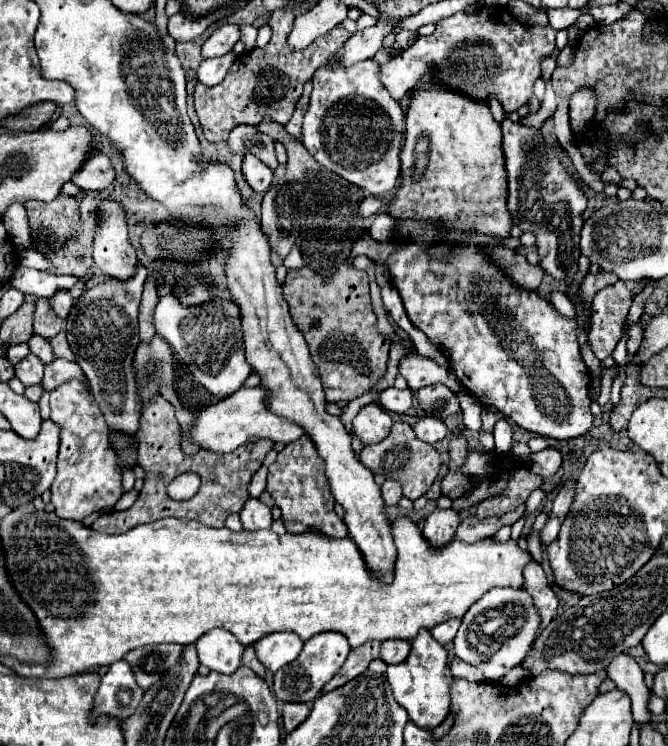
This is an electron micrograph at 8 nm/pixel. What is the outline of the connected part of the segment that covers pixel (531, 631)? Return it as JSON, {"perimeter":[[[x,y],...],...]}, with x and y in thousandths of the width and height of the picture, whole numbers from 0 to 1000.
{"perimeter":[[[738,788],[726,794],[693,826],[687,847],[678,858],[678,874],[684,882],[711,893],[723,903],[723,914],[750,914],[753,906],[783,890],[801,850],[807,845],[810,826],[789,791]]]}

